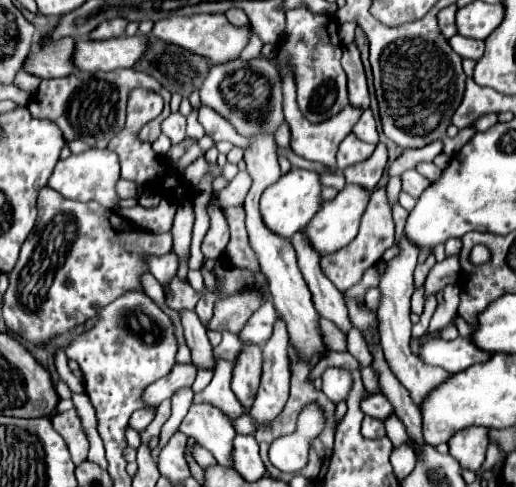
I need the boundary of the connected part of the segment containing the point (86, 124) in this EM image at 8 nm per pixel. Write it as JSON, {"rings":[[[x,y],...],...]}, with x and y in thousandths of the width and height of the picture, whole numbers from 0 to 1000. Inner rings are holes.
{"rings":[[[227,140],[219,148],[141,148],[126,160],[95,160],[95,164],[79,164],[79,177],[72,181],[72,189],[64,193],[60,209],[52,214],[60,238],[68,242],[91,242],[103,246],[126,287],[153,287],[161,283],[165,296],[172,296],[176,304],[207,304],[211,287],[219,283],[223,267],[238,263],[242,251],[242,214],[246,214],[246,193],[258,181],[289,181],[300,185],[316,197],[320,205],[320,222],[316,230],[285,251],[273,271],[269,283],[281,292],[300,292],[304,279],[312,275],[312,251],[328,238],[328,201],[331,193],[308,177],[308,168],[277,148],[254,144],[254,140]]]}

